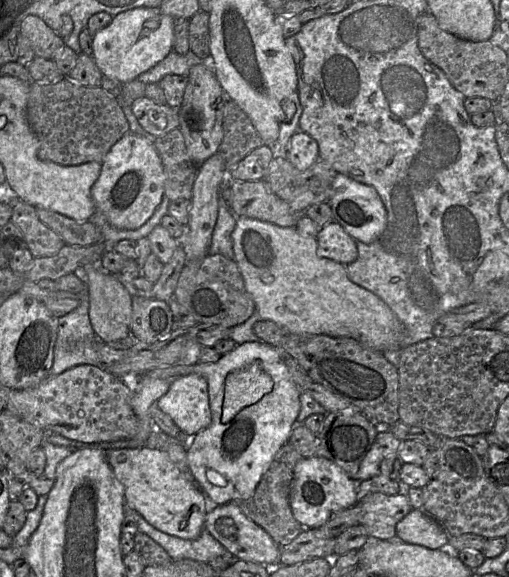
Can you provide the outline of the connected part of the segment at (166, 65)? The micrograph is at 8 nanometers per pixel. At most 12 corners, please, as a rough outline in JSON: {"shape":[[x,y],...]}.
{"shape":[[172,50],[139,75],[145,84],[159,83],[170,74],[187,76],[203,60],[190,50]]}

